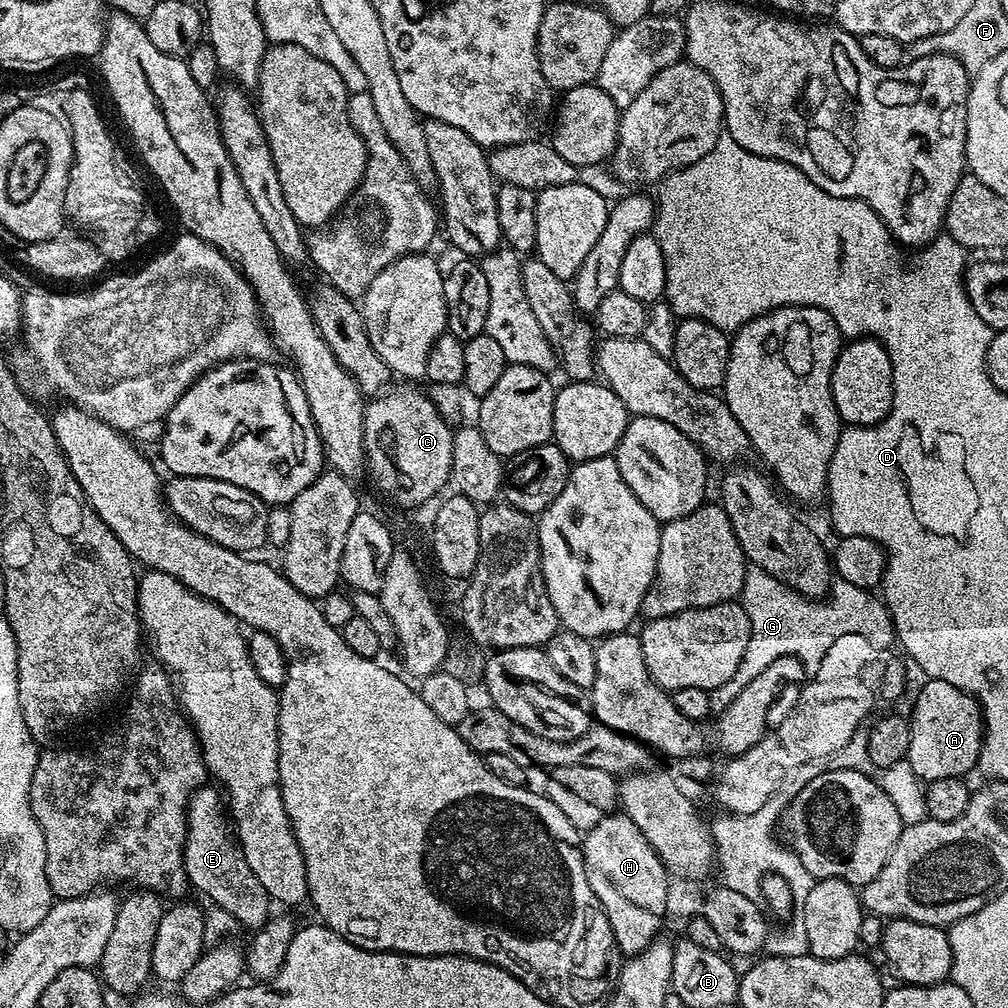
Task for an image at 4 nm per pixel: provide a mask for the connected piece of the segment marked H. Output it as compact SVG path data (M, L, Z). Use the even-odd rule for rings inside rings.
M615 812L589 829L581 841L581 852L586 870L586 882L590 882L590 890L594 890L594 898L602 906L606 918L610 922L610 930L616 939L617 949L625 957L637 956L646 946L661 935L660 926L665 923L666 896L670 873L658 858L657 852L642 835L642 830L630 821L623 812Z

